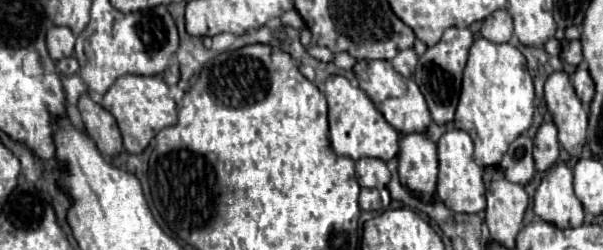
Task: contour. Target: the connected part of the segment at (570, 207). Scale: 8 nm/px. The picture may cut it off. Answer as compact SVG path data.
M563 161L555 163L541 179L533 209L543 221L553 221L561 229L583 225L585 209L573 193L573 173Z

